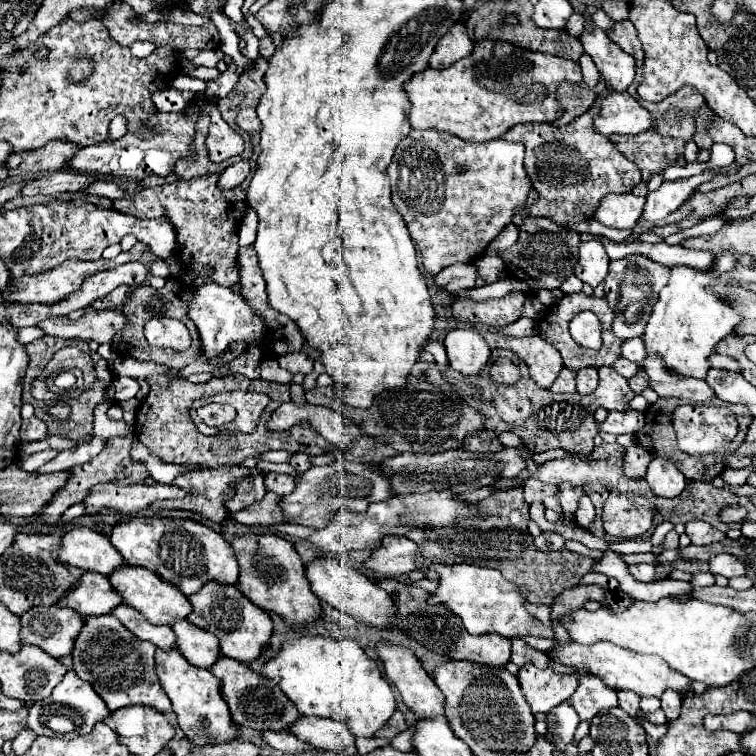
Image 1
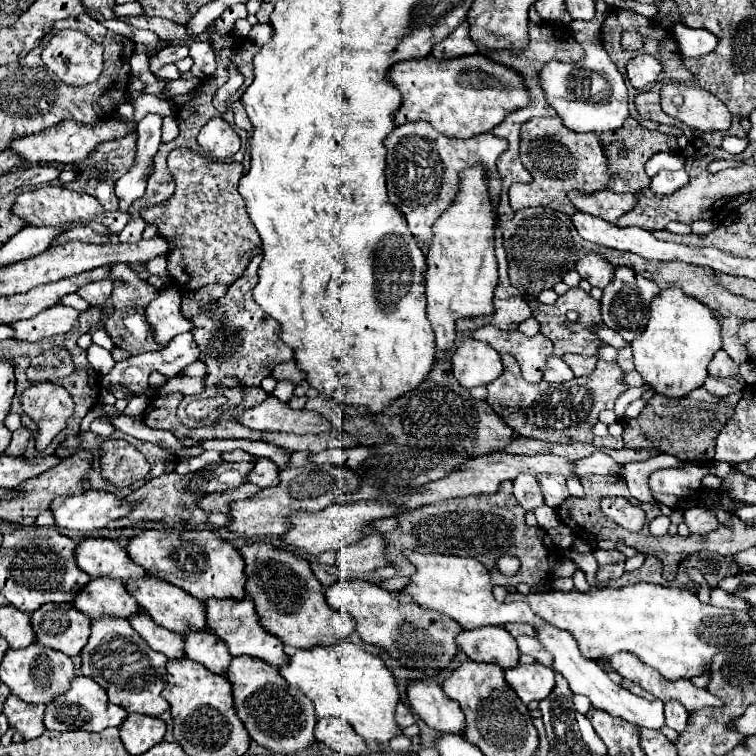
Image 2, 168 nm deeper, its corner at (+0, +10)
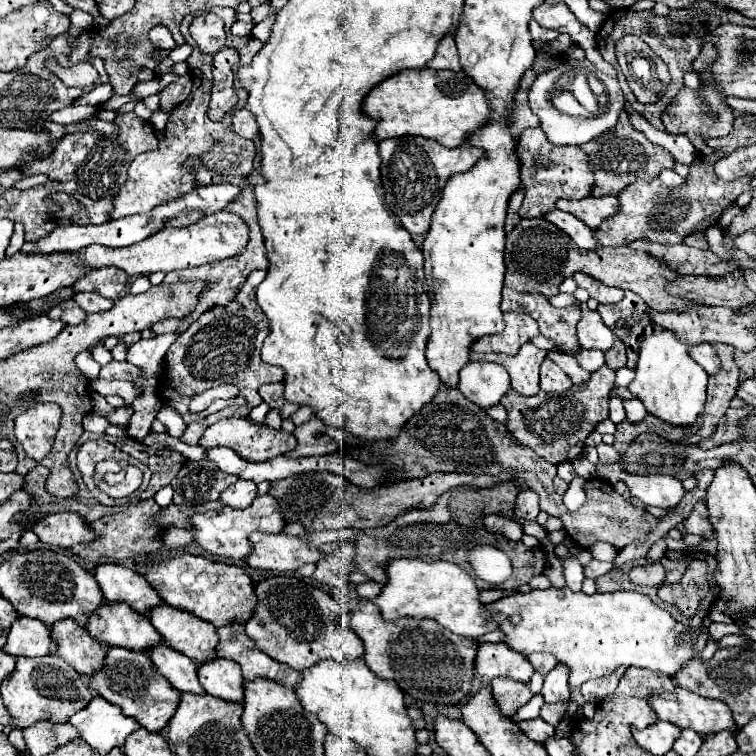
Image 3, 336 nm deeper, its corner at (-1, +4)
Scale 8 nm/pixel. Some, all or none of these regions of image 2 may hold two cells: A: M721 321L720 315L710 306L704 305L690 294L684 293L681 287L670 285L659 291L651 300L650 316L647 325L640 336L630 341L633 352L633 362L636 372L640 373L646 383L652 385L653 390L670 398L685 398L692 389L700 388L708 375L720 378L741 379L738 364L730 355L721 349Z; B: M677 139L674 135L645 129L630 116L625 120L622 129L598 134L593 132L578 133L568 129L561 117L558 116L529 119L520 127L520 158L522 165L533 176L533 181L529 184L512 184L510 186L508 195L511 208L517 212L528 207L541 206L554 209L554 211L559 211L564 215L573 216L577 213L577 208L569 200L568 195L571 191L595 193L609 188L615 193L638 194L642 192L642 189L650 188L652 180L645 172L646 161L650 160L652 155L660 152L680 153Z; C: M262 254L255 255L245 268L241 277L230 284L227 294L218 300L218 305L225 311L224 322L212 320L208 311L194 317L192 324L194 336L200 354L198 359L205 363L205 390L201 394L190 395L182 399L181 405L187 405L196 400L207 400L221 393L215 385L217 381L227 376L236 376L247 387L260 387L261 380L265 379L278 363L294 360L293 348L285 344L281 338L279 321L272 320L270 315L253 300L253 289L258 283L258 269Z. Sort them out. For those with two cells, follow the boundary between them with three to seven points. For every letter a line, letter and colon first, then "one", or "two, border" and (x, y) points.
A: two, border (720, 348), (707, 365), (708, 374)
B: two, border (598, 134), (613, 175), (608, 187)
C: one

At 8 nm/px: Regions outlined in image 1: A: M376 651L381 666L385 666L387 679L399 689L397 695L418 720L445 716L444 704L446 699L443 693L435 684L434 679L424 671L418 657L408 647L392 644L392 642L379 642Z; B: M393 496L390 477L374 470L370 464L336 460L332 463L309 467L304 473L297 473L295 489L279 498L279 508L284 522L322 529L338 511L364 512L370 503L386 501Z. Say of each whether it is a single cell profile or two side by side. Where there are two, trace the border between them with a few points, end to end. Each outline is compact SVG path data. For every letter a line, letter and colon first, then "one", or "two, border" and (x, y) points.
A: one
B: one

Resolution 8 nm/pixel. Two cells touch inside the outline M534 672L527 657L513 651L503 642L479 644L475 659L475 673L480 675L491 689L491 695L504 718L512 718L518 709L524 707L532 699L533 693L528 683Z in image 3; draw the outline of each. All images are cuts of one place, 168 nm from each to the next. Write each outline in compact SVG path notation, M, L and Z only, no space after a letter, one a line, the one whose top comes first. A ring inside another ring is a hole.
M503 642L479 644L475 673L480 675L486 684L500 676L528 684L534 672L527 657L513 651Z
M496 677L491 679L487 685L504 718L512 718L516 711L524 707L533 697L528 684L519 683L510 678Z

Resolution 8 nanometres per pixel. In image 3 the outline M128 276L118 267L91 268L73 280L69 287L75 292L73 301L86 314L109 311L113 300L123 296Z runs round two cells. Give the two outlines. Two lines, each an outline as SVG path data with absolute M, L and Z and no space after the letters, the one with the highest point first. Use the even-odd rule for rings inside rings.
M107 266L91 268L73 280L69 287L75 293L97 292L107 299L115 300L123 296L128 283L128 276L118 267Z
M79 292L73 295L76 302L86 314L109 311L114 306L113 300L99 295L97 292Z

